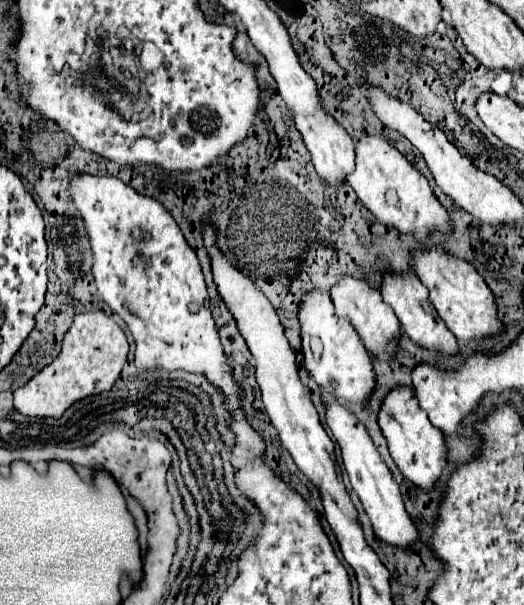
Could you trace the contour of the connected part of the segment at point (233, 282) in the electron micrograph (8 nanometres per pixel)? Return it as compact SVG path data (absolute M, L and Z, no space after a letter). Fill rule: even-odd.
M206 221L204 227L204 243L212 261L212 273L214 273L214 283L218 285L218 293L220 297L226 301L228 309L232 311L238 329L242 333L242 337L248 343L248 349L254 355L254 365L256 365L256 379L262 391L262 401L266 405L266 413L272 421L272 425L278 431L280 443L284 449L288 449L288 453L292 455L294 463L298 465L298 469L322 491L326 491L328 495L332 495L334 503L348 513L350 519L358 517L358 511L348 495L348 491L344 489L342 483L342 471L340 465L336 461L334 455L334 443L330 441L330 437L326 435L318 411L314 409L300 377L298 377L298 367L294 361L294 353L288 345L288 339L284 337L284 329L278 321L276 311L272 309L270 301L260 295L260 291L254 287L254 283L240 271L236 271L228 259L222 255L222 251L216 247L216 233L214 227Z

